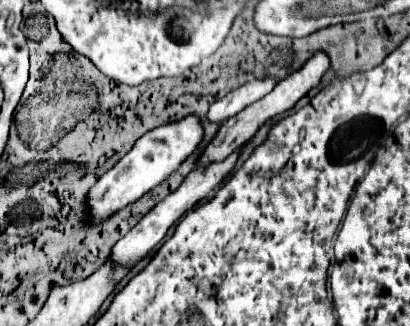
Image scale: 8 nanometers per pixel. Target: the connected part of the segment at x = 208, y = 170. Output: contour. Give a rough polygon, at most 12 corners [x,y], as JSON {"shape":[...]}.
{"shape":[[242,148],[198,164],[118,244],[112,260],[136,264],[176,220],[234,170]]}

